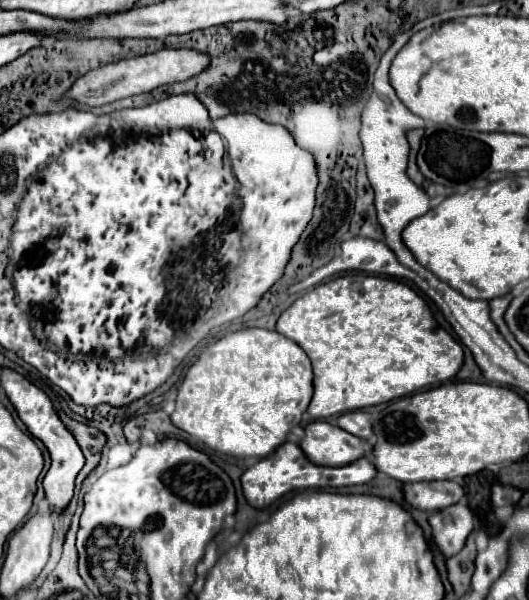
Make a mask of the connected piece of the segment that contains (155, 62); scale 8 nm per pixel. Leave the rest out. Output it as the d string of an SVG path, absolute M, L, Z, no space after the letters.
M159 50L153 54L145 54L141 58L127 58L125 62L115 62L113 66L101 66L101 70L91 70L89 74L85 74L85 78L79 78L73 84L69 96L89 106L101 106L119 98L151 92L153 88L163 84L193 78L201 74L209 66L209 62L211 56L199 50Z

